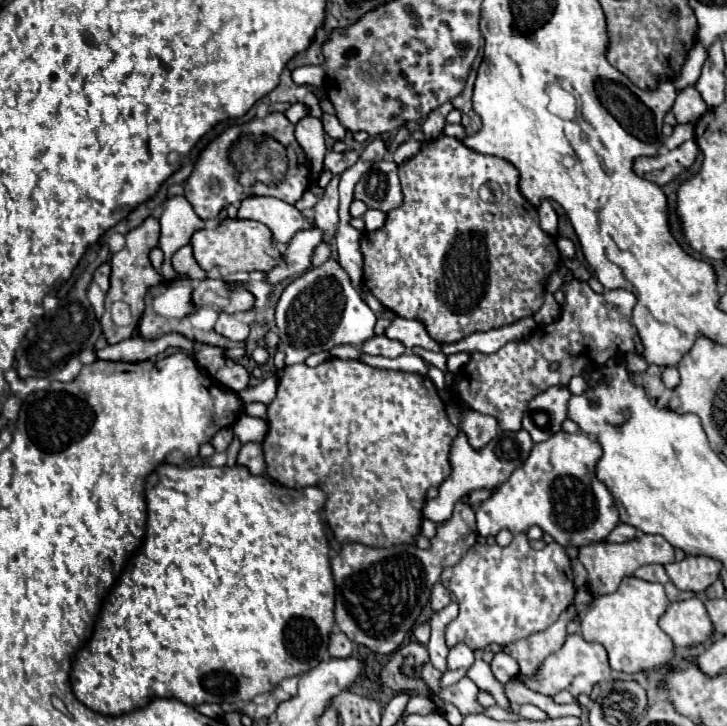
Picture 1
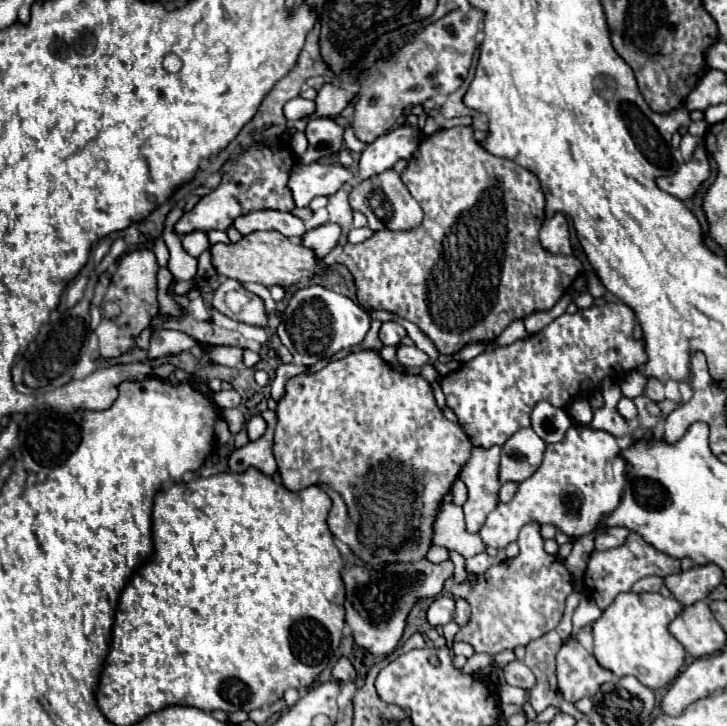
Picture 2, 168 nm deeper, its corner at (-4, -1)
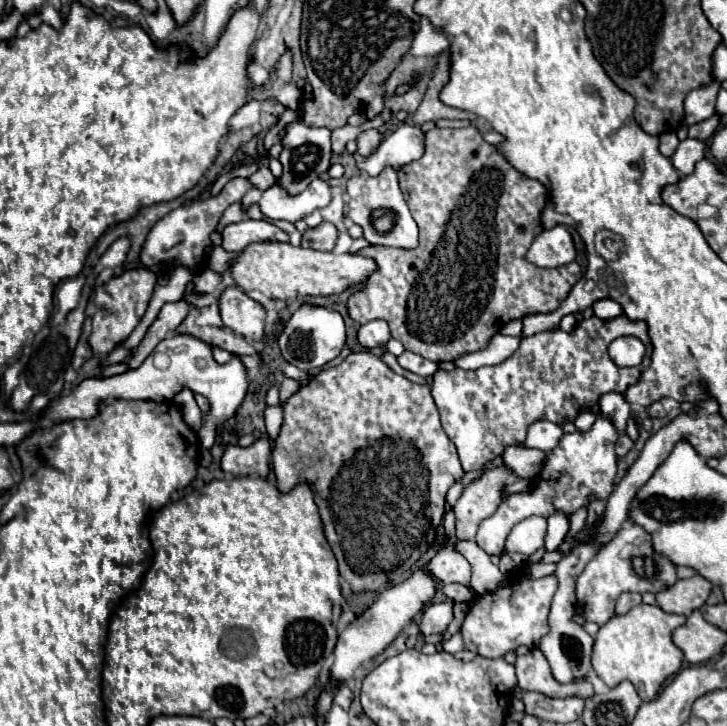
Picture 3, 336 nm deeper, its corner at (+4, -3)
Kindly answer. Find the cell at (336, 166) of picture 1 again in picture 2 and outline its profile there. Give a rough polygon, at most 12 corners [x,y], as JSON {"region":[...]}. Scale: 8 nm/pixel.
{"region":[[296,164],[296,206],[330,196],[352,178],[342,164]]}

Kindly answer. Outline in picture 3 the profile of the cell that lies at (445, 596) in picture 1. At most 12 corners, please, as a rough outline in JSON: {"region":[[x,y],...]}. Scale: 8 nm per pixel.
{"region":[[450,602],[428,604],[420,620],[424,636],[446,632]]}

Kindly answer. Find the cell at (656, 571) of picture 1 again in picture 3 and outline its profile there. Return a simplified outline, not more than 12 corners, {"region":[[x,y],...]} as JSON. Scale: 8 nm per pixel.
{"region":[[622,594],[616,602],[616,616],[626,614],[642,602],[640,594]]}

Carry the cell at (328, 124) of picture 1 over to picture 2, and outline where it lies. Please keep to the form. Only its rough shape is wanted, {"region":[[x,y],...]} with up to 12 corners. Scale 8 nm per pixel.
{"region":[[330,118],[310,120],[304,164],[342,150],[342,126]]}

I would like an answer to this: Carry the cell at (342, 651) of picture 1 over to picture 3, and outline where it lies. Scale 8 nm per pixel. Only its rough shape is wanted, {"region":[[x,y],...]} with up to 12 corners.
{"region":[[340,686],[334,694],[334,704],[348,710],[352,704],[352,690]]}

